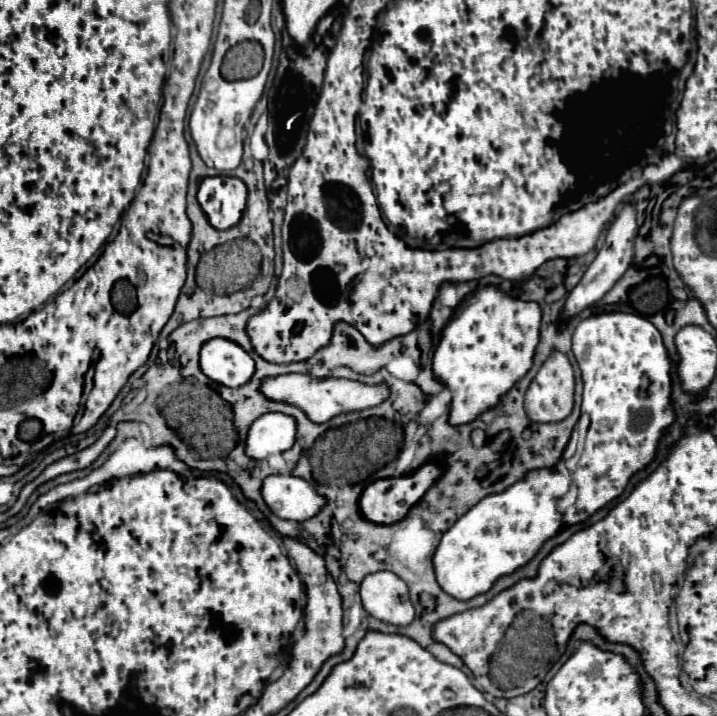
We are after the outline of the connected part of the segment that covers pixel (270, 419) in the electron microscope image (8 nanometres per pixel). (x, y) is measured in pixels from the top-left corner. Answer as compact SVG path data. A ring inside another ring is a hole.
M280 412L260 416L248 432L246 454L254 460L290 450L296 442L296 418Z

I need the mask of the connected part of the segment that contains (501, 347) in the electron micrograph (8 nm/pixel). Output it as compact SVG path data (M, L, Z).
M484 286L472 292L462 300L460 312L450 320L450 324L442 330L442 340L436 346L434 352L434 374L436 378L452 390L452 404L450 404L450 424L460 426L472 422L478 414L482 414L488 408L494 408L504 392L508 392L530 368L534 350L538 344L540 334L540 306L536 302L522 302L518 298L512 298L510 294L498 290L496 286Z

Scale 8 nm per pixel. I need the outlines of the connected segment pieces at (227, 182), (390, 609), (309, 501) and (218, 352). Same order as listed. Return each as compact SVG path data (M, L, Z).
M234 176L204 178L198 190L198 202L210 224L218 230L228 230L240 222L240 214L246 208L246 196L246 184Z
M394 572L368 574L360 586L360 594L366 612L382 622L408 626L414 620L408 586Z
M290 474L268 476L262 486L262 496L270 510L286 520L308 520L326 506L326 498L310 482Z
M214 338L202 346L200 368L214 382L236 388L252 378L256 362L236 342L226 338Z

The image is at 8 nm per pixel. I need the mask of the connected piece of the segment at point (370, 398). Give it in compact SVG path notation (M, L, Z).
M284 374L284 376L264 380L262 382L262 392L270 400L284 400L284 402L300 406L312 422L328 422L328 420L332 420L340 414L360 412L360 410L382 404L390 396L390 386L384 384L384 382L368 386L368 384L354 382L354 380L344 380L344 378L340 378L340 380L338 378L320 380L320 378L314 378L310 374Z

